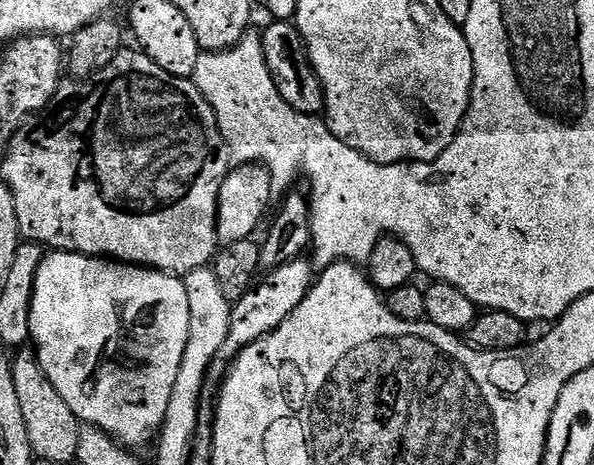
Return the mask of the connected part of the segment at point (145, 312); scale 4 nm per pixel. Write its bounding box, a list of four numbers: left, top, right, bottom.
[30,250,189,449]

